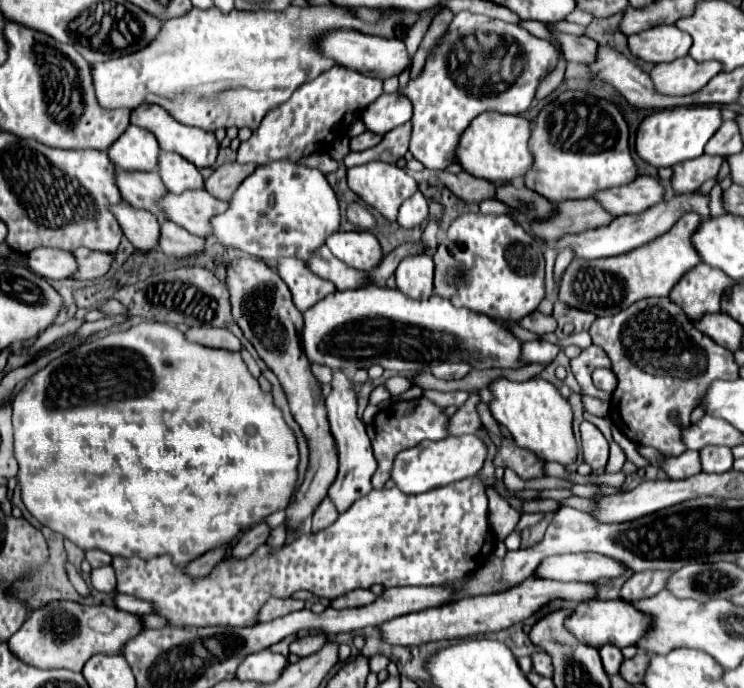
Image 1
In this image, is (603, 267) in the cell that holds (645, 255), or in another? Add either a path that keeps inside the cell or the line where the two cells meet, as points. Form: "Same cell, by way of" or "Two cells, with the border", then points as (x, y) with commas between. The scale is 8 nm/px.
Same cell, by way of (624, 262)

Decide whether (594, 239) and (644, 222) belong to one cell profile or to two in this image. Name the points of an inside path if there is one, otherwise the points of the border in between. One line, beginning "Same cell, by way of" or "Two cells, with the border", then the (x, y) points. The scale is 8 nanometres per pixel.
Same cell, by way of (618, 234)

